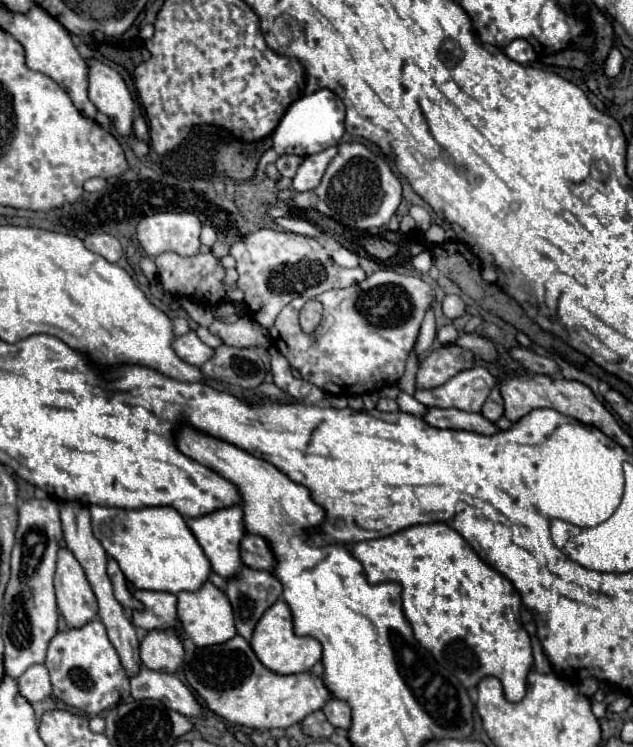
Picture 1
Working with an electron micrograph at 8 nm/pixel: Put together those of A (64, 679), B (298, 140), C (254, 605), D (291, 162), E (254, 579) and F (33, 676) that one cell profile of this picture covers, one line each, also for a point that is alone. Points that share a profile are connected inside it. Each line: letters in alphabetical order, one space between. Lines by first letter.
A
B
C E
D
F

